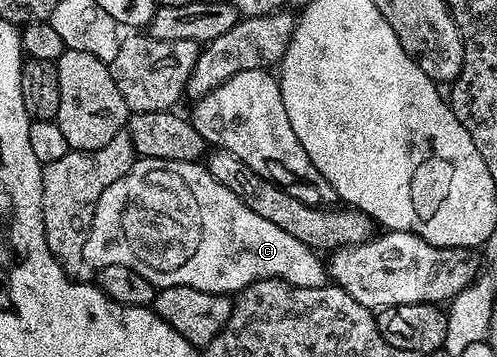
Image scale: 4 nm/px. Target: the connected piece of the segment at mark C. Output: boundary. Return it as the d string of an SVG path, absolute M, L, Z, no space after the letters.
M139 157L134 163L134 167L116 184L104 188L104 196L96 204L96 212L92 220L92 228L88 232L88 240L84 244L83 263L87 267L101 268L108 264L124 264L124 268L132 268L132 272L140 272L144 280L148 280L156 288L164 286L191 286L200 292L212 292L213 294L225 294L227 296L237 295L243 290L247 290L253 282L259 282L265 278L278 278L282 282L287 282L300 288L316 288L327 285L328 270L320 259L319 251L308 248L308 244L300 244L296 236L291 236L289 232L284 232L284 228L276 228L276 224L271 224L269 220L264 220L264 216L259 216L257 212L252 212L236 192L228 192L220 180L216 180L208 171L205 165L198 162L181 163L179 160L164 160Z

